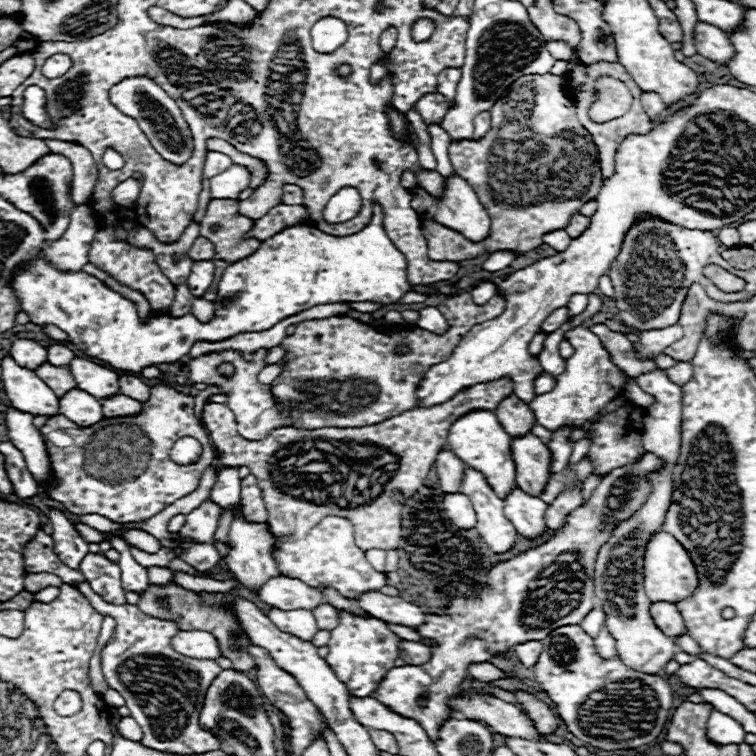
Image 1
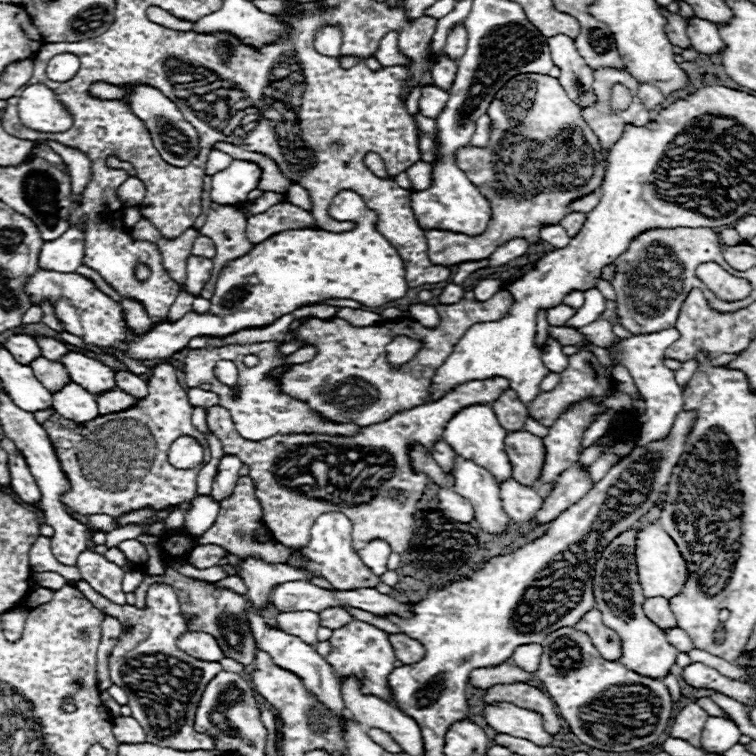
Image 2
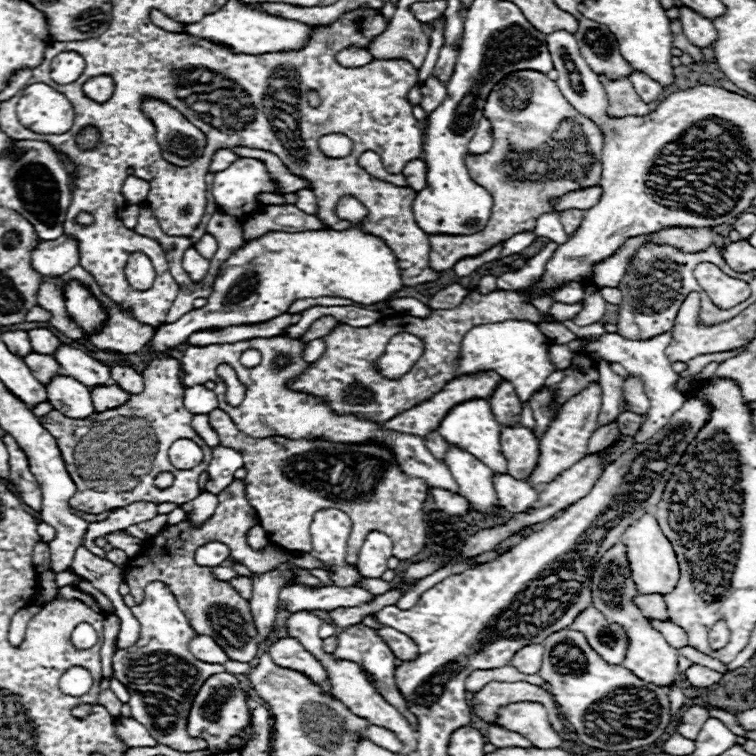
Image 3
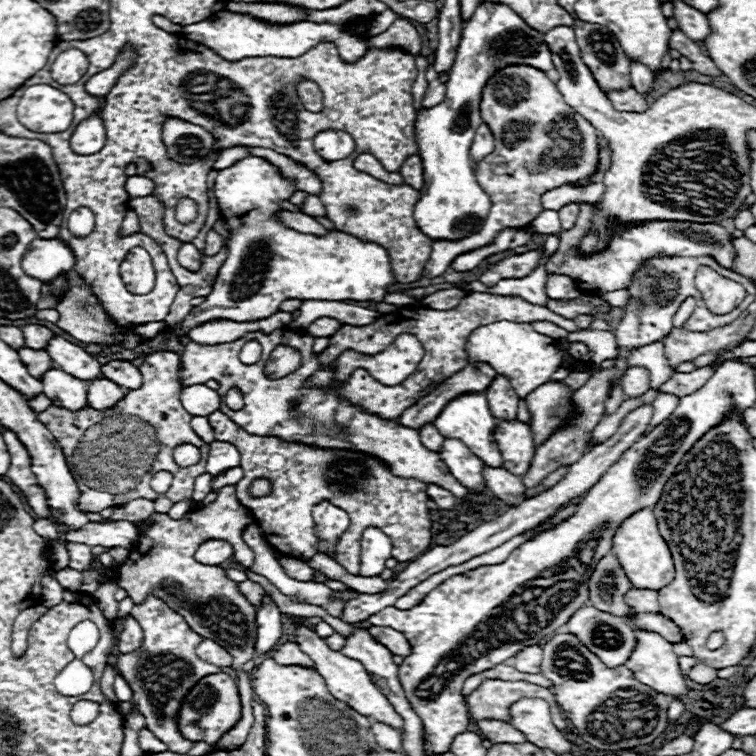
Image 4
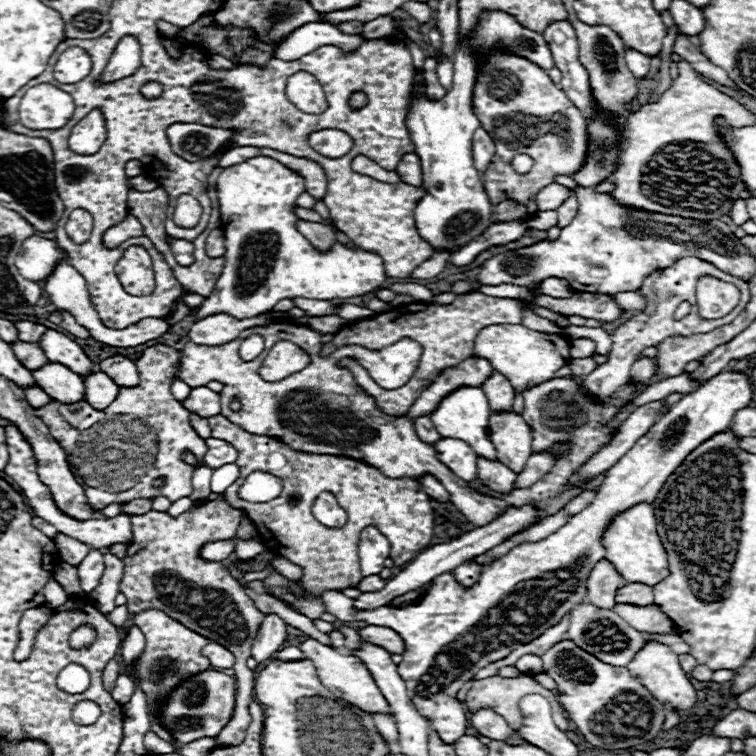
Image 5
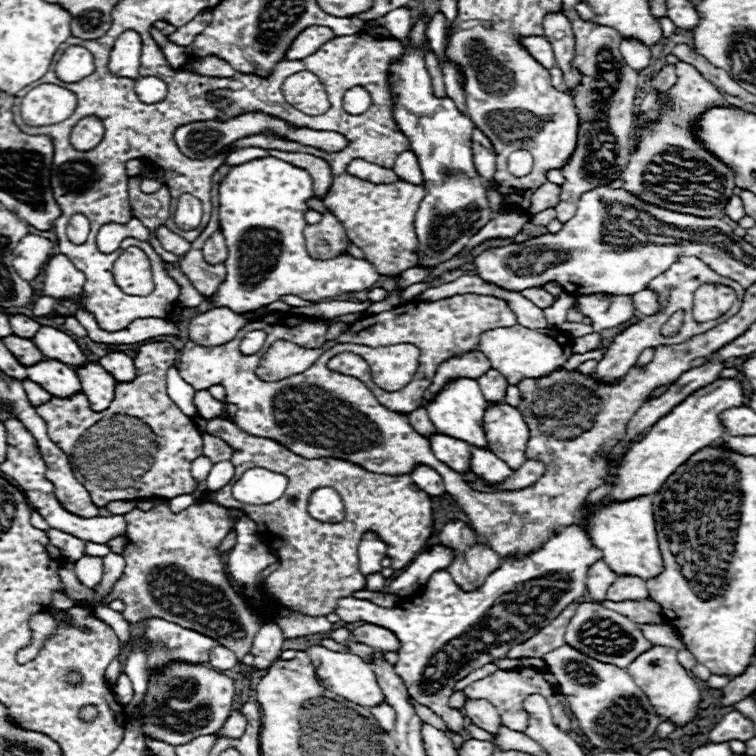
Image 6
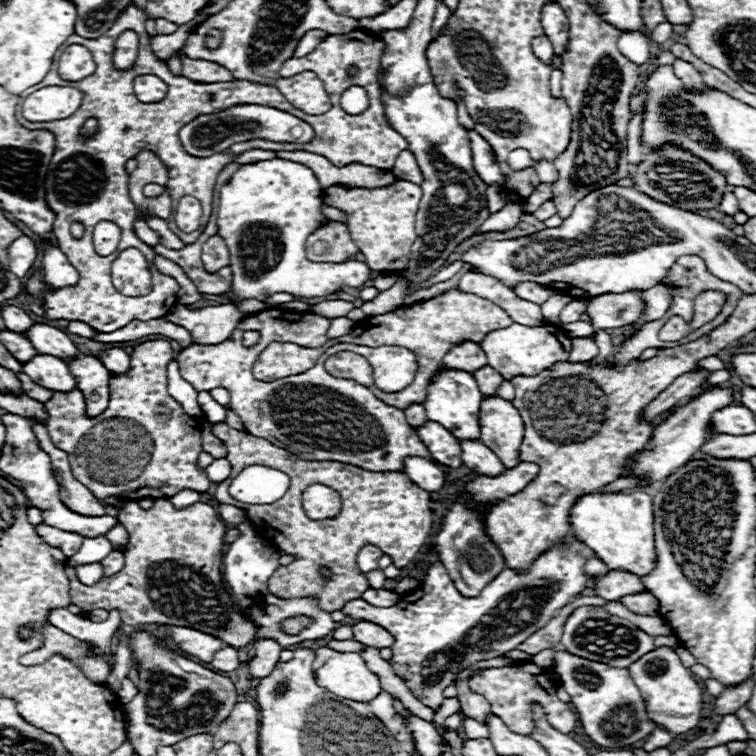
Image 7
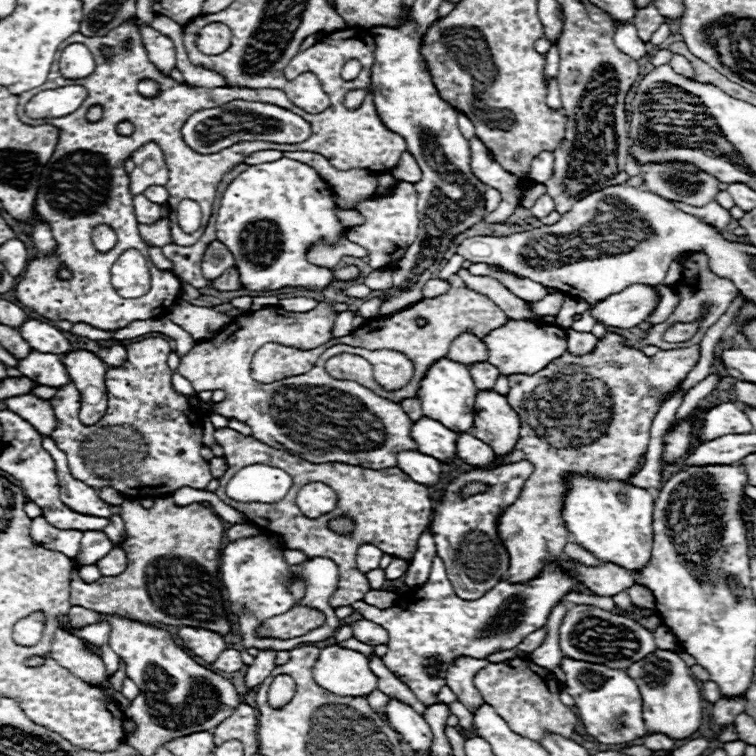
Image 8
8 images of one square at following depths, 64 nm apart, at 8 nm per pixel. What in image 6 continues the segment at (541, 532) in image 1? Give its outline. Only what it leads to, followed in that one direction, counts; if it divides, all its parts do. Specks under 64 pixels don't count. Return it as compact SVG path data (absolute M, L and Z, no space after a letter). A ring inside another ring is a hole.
M472 448L472 472L490 484L502 484L506 476L512 476L512 470L500 458L480 448Z

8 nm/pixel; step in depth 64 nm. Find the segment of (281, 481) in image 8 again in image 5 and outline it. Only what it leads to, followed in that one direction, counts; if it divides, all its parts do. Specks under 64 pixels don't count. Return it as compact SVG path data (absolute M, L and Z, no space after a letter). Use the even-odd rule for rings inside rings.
M254 472L246 478L246 482L240 488L240 498L248 502L268 502L276 498L282 490L282 482L266 472Z

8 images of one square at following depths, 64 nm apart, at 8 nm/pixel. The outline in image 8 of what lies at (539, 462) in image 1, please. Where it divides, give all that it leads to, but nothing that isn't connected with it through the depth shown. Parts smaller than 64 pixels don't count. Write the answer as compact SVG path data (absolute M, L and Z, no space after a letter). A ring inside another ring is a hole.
M494 390L478 392L474 436L490 444L496 456L508 456L520 436L520 418L504 396Z

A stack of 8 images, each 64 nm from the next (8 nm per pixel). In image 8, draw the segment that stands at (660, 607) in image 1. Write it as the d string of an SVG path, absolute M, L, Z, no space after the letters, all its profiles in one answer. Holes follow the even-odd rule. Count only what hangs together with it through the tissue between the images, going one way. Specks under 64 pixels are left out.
M582 564L570 566L572 572L578 576L578 580L590 588L598 596L616 596L622 590L628 590L636 584L632 572L616 566L616 564L602 564L598 568L588 568Z

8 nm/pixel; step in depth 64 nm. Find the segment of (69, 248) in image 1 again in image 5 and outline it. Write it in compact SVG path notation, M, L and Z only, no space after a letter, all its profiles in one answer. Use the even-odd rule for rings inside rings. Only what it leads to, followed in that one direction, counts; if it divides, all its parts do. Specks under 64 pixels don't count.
M32 236L22 244L22 250L16 258L16 266L24 278L40 282L50 276L50 272L60 260L66 260L66 252L62 252L62 248L54 240Z

